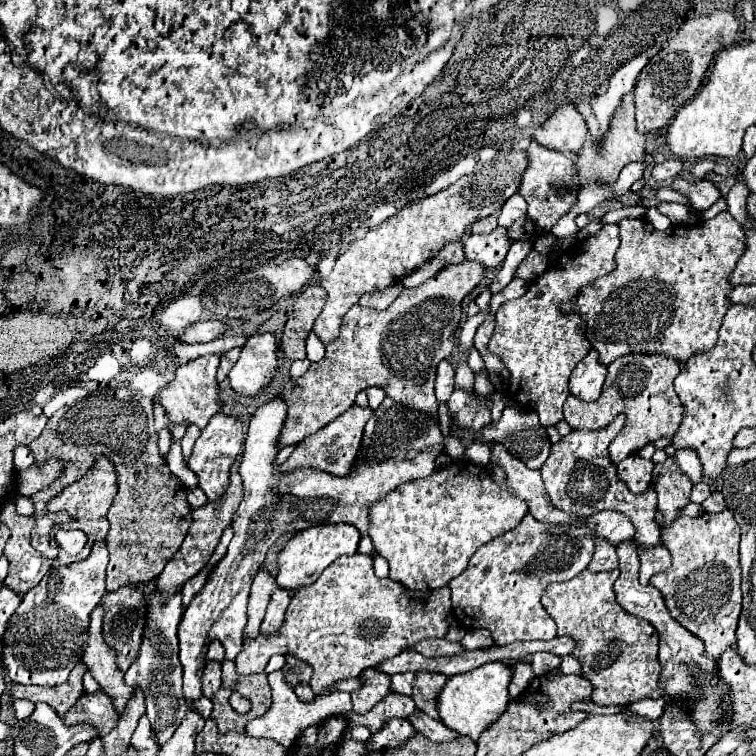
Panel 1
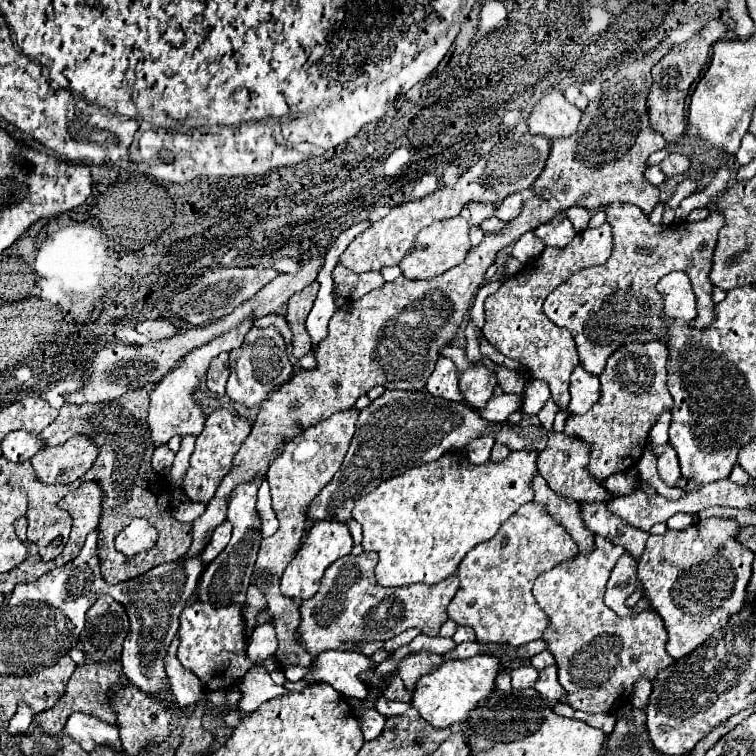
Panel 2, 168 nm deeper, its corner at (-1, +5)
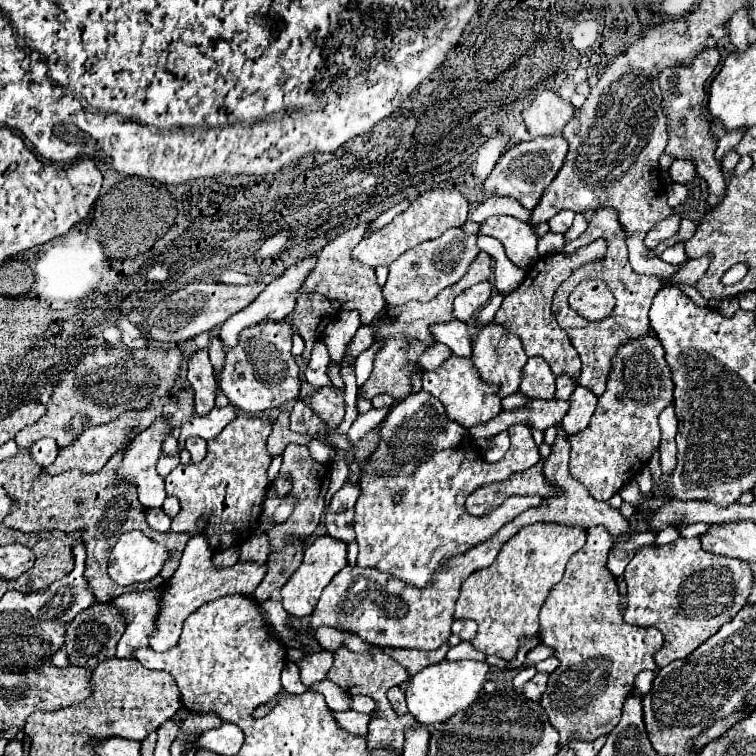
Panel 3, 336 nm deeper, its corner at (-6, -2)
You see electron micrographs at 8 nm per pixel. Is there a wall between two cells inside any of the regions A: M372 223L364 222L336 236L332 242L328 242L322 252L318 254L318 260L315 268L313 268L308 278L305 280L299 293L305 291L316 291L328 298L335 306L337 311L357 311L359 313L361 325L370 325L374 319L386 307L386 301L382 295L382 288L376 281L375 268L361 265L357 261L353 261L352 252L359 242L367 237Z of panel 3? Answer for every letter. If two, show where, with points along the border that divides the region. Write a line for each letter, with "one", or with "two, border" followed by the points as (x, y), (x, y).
A: one

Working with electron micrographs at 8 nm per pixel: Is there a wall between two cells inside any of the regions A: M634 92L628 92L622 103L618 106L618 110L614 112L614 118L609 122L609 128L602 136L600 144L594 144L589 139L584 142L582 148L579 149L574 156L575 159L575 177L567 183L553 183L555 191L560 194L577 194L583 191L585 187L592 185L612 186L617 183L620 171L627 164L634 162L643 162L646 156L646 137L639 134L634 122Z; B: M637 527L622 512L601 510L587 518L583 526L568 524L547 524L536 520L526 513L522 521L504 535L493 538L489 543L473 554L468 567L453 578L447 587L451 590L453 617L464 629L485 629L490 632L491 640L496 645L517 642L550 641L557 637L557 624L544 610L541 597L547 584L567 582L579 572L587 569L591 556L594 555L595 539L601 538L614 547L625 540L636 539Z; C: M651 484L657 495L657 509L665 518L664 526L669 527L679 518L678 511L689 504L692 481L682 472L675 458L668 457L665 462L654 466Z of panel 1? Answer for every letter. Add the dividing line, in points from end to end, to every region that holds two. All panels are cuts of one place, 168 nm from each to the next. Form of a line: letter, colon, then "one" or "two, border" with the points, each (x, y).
A: one
B: one
C: one

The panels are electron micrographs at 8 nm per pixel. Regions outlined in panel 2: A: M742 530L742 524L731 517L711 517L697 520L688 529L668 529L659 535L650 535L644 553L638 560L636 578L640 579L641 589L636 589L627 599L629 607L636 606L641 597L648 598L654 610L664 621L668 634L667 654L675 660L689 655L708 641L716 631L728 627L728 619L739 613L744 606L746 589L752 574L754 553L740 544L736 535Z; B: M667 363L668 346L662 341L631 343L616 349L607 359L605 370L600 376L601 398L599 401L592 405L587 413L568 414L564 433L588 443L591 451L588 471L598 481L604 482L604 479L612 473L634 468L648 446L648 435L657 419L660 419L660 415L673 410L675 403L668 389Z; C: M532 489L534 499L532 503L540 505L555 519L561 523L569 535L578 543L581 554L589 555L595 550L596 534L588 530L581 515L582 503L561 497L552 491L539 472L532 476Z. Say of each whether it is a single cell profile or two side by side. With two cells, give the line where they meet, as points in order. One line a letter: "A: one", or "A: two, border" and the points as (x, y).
A: one
B: one
C: one

